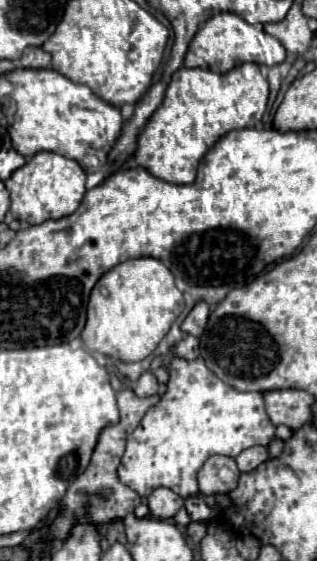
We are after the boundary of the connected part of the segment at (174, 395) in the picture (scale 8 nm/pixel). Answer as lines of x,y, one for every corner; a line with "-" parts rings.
173,357
167,369
167,391
127,437
127,449
119,465
119,481
141,497
149,497
157,487
169,487
181,497
191,497
199,491
197,471
207,457
237,457
243,449
269,445
275,437
275,425
265,413
261,393
231,389
207,369
201,357
195,361

